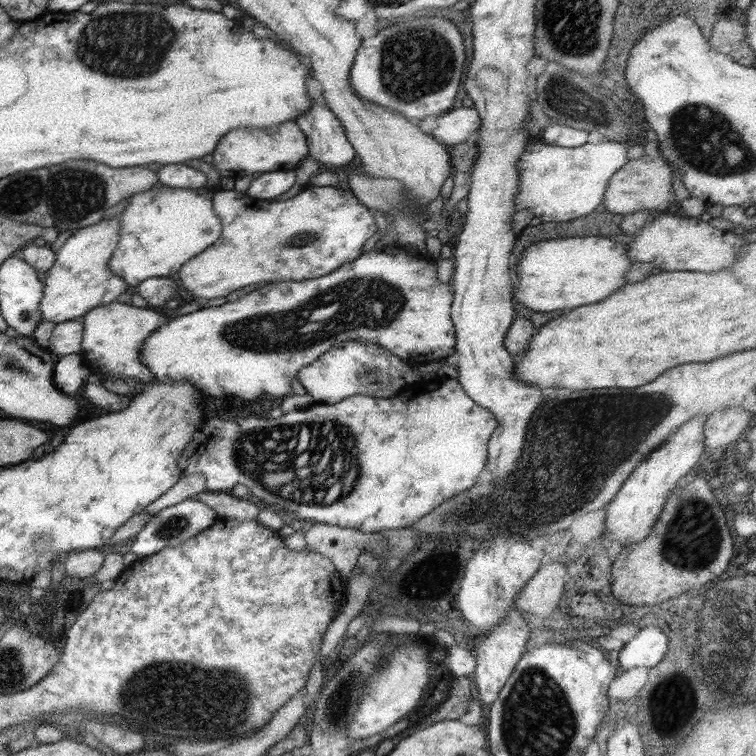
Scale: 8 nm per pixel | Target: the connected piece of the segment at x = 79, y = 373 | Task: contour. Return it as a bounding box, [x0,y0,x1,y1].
[54,353,91,395]

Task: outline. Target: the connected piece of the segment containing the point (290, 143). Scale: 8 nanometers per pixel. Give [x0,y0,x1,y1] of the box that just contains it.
[212,122,309,176]

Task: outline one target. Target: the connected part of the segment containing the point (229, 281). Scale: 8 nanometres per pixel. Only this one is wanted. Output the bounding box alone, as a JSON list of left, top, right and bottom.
[175,185,378,300]

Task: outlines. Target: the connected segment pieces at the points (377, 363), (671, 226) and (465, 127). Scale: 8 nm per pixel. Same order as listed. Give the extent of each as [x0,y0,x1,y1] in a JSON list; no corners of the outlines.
[[298,339,412,404],[626,213,746,272],[431,107,481,147]]

